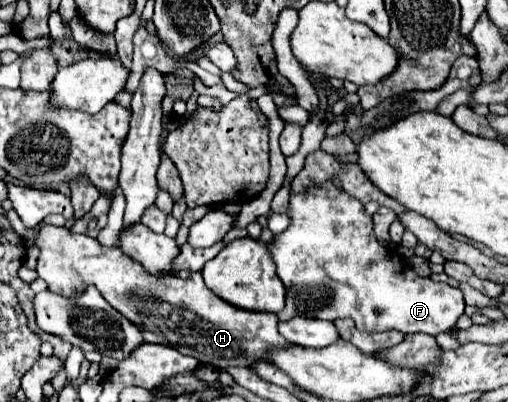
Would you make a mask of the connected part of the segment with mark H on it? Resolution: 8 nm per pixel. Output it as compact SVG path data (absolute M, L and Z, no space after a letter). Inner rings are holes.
M41 226L41 232L35 240L23 240L25 248L39 246L39 262L37 272L39 278L43 278L49 284L49 290L55 294L77 294L77 290L83 290L85 286L97 286L101 296L119 310L125 318L129 318L133 324L137 324L143 332L145 342L151 344L163 344L173 346L181 354L197 358L201 364L211 364L215 368L229 368L229 366L245 366L251 368L259 360L269 360L267 352L273 348L289 348L291 342L285 342L277 330L277 316L269 312L249 312L235 308L227 304L225 300L217 298L203 282L203 276L199 272L193 272L187 280L181 280L179 276L169 278L157 278L145 272L145 268L139 262L133 262L133 258L125 256L117 248L103 248L95 238L89 238L85 234L71 234L69 228L57 228L57 226Z

